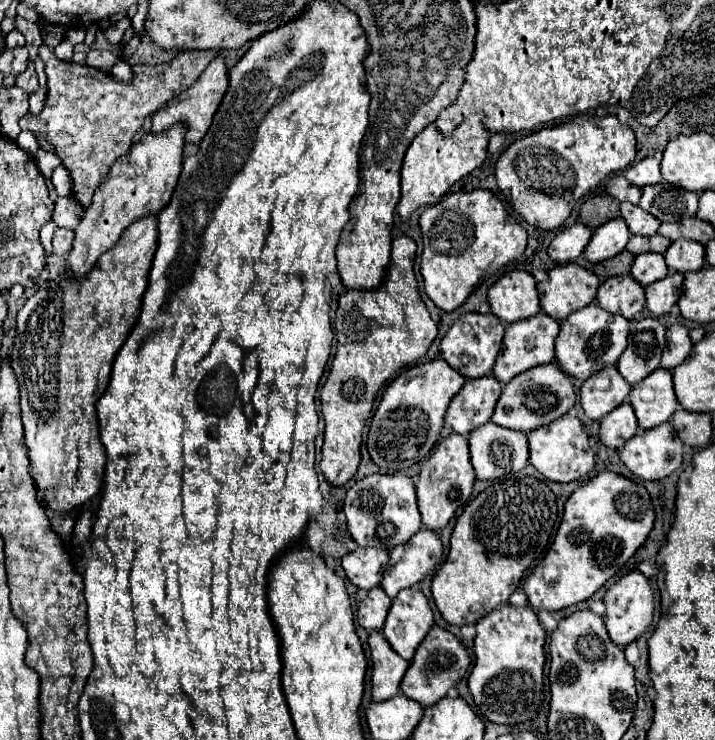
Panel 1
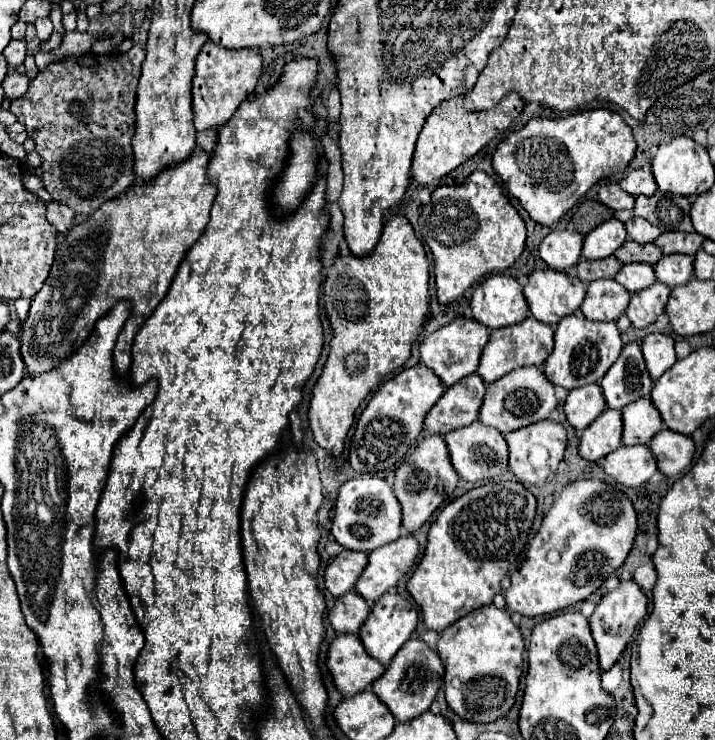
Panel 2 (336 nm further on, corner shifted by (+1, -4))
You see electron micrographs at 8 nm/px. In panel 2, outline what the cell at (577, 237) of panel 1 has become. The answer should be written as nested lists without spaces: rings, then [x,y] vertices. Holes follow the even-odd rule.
[[[551,232],[539,246],[539,256],[553,270],[569,270],[581,260],[583,234],[579,232]]]

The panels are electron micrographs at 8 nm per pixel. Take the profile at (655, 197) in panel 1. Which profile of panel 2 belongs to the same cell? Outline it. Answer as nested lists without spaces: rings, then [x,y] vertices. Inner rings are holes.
[[[657,190],[655,196],[649,196],[649,198],[637,196],[633,214],[663,228],[663,232],[669,232],[669,230],[695,232],[689,218],[689,210],[691,210],[689,198],[673,196]]]

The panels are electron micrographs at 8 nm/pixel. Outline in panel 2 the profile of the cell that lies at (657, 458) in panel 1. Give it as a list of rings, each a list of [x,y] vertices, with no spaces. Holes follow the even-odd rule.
[[[619,446],[615,452],[605,456],[605,474],[615,478],[623,486],[641,486],[657,472],[657,460],[649,446]]]

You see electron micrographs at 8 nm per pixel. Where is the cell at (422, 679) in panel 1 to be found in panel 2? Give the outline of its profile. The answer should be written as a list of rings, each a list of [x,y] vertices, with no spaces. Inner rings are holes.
[[[411,638],[403,644],[401,652],[397,652],[393,664],[387,666],[385,674],[379,680],[375,680],[373,692],[387,704],[397,722],[405,722],[429,710],[441,682],[443,682],[443,664],[439,660],[439,654],[433,648],[429,648],[423,640]]]

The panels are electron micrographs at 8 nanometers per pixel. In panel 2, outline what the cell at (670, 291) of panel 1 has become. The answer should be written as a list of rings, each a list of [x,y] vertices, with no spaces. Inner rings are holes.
[[[655,282],[653,286],[649,286],[641,292],[635,292],[625,310],[625,314],[629,316],[633,326],[635,328],[651,326],[665,312],[669,292],[671,292],[671,288],[661,282]]]

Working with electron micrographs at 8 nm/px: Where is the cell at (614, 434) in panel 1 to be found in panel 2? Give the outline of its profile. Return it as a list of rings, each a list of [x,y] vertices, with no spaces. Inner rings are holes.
[[[607,408],[579,436],[579,454],[585,460],[597,462],[621,446],[621,434],[623,434],[621,410]]]

